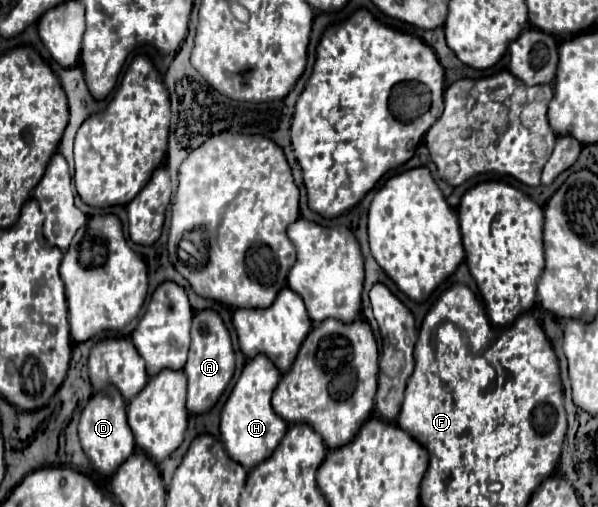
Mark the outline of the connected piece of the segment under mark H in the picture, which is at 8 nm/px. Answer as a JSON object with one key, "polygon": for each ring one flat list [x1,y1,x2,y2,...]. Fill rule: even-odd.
{"polygon":[[258,354,250,358,242,368,242,374,236,386,232,388,226,404,222,406,220,440,226,452,234,456,234,460,238,460,246,470,266,460,266,456,270,456,270,452,274,452,274,448,278,446,278,440,282,440,282,436,286,434,286,428,288,428,286,420,282,420,270,404,270,396,280,376,282,376,280,370,272,364,272,360,266,354]]}

